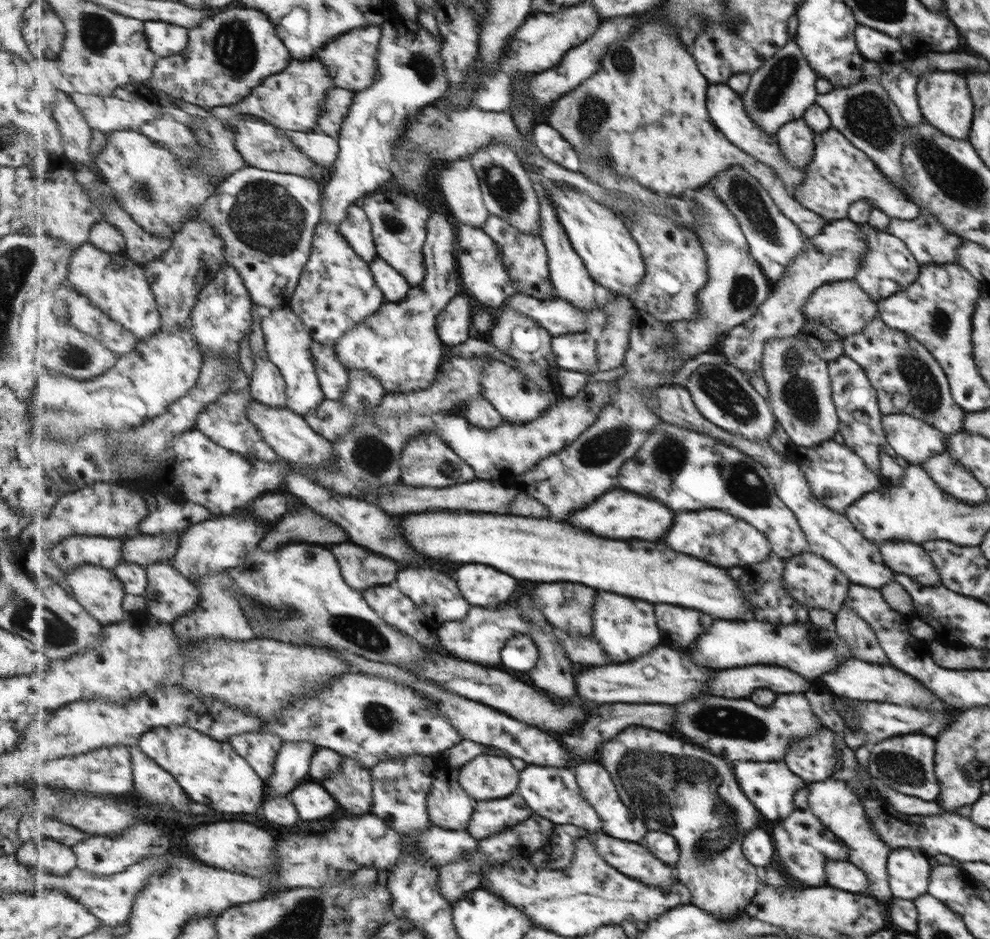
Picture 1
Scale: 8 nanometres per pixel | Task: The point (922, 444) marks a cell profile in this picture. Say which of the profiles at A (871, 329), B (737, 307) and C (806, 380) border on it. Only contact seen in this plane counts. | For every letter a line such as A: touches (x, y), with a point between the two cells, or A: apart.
A: touches (917, 418)
B: apart
C: apart

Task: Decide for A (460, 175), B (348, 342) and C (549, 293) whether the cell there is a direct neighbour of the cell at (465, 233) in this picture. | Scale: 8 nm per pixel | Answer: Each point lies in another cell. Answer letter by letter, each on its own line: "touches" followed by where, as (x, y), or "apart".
A: touches (469, 225)
B: touches (457, 257)
C: touches (503, 258)

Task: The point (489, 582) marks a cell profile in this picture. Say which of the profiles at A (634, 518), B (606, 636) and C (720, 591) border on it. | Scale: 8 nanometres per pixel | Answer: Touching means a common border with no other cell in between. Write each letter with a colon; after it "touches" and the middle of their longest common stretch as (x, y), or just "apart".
A: apart
B: apart
C: touches (491, 565)

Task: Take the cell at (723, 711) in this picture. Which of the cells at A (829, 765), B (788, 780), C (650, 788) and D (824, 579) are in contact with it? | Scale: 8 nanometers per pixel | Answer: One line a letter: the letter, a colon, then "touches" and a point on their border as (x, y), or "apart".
A: touches (801, 740)
B: touches (755, 761)
C: touches (703, 747)
D: apart

